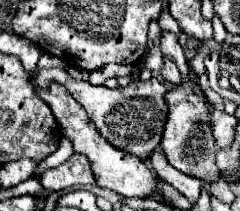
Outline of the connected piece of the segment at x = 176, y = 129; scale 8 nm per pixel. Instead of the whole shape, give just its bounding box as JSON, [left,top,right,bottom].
[161,32,219,184]

